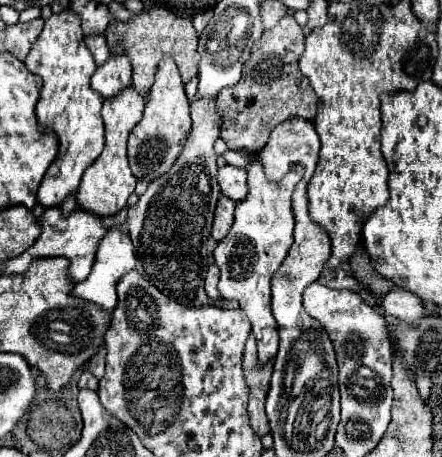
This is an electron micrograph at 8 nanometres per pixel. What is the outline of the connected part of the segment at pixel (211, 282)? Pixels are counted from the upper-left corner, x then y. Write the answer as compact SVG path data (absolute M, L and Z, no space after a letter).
M212 264L212 266L208 268L208 276L206 276L206 282L204 282L206 294L208 294L212 300L218 300L218 298L220 298L220 292L218 292L218 278L220 278L218 266Z

